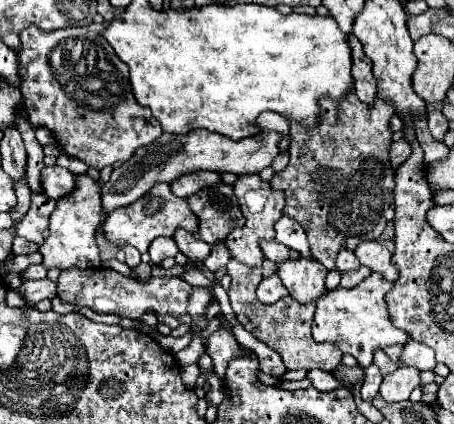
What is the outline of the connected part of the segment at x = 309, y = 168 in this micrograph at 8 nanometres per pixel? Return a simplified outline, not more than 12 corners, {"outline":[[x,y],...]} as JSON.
{"outline":[[320,100],[270,180],[312,258],[394,218],[392,104]]}

